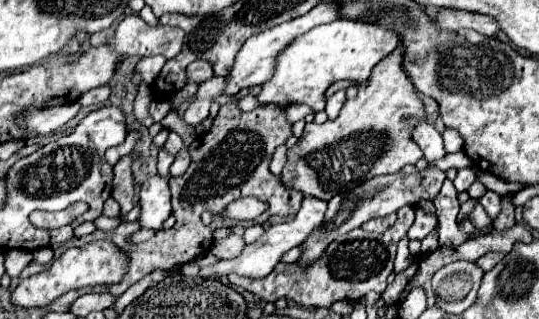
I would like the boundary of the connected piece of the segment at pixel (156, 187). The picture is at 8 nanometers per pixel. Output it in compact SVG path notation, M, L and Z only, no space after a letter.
M159 173L149 177L139 193L141 227L149 227L155 231L161 229L163 221L171 215L169 199L169 177L161 177Z

